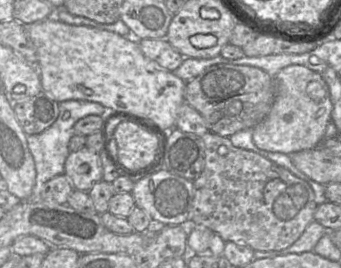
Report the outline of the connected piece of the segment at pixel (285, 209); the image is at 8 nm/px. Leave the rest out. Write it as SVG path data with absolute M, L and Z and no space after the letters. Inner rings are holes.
M208 131L201 139L204 144L205 163L200 176L193 181L194 197L190 220L184 223L186 228L206 227L218 234L224 242L244 244L254 251L279 251L296 242L306 227L314 221L318 206L310 185L258 153L235 147L228 137Z

